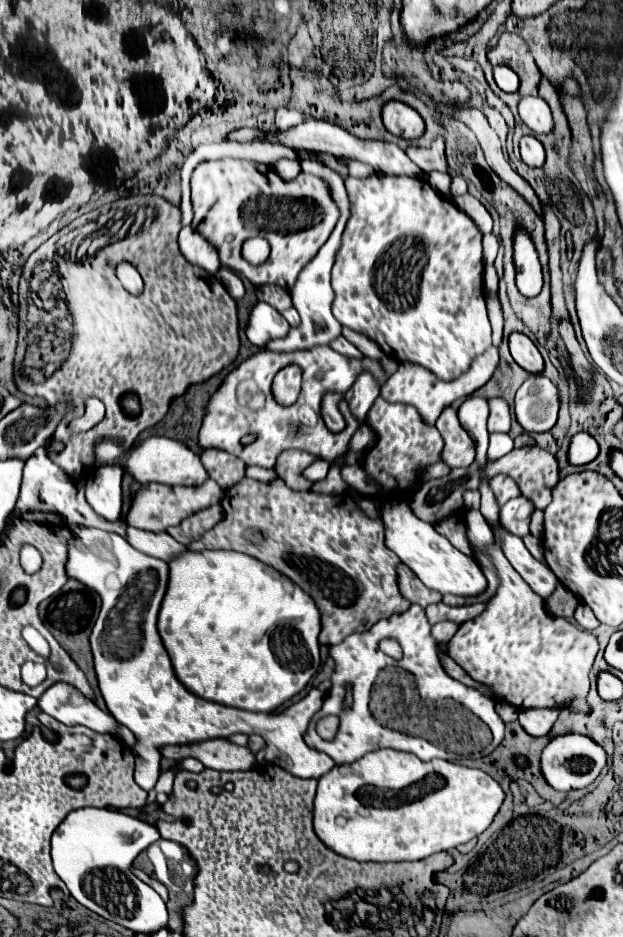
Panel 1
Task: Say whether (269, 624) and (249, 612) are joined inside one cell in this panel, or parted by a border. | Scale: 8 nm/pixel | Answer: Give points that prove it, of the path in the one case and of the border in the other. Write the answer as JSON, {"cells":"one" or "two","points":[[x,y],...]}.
{"cells":"one","points":[[265,624]]}

